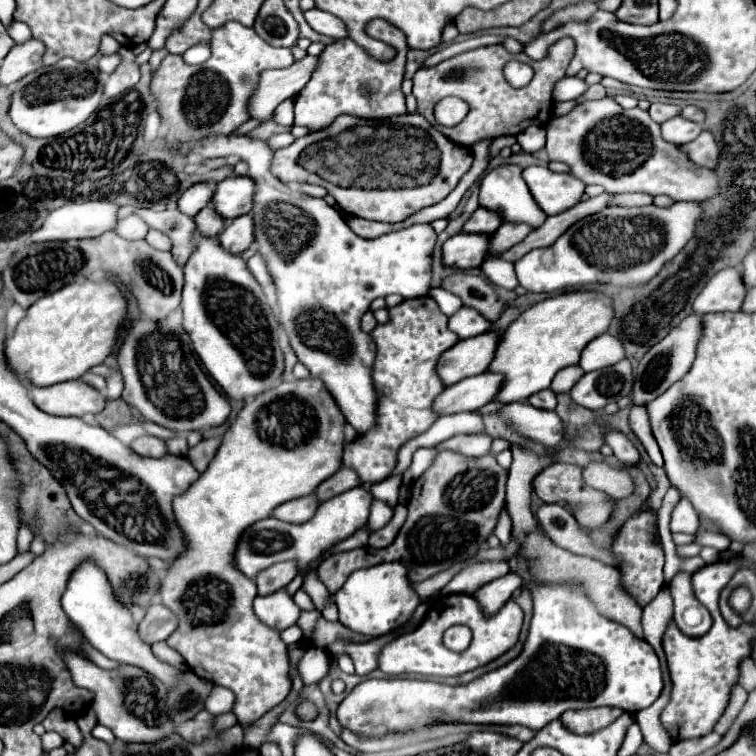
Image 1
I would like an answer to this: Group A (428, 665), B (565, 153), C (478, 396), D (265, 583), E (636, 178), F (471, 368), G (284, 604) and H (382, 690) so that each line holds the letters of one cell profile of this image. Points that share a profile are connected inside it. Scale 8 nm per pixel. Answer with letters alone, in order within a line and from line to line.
A
B E
C
D
F
G
H

